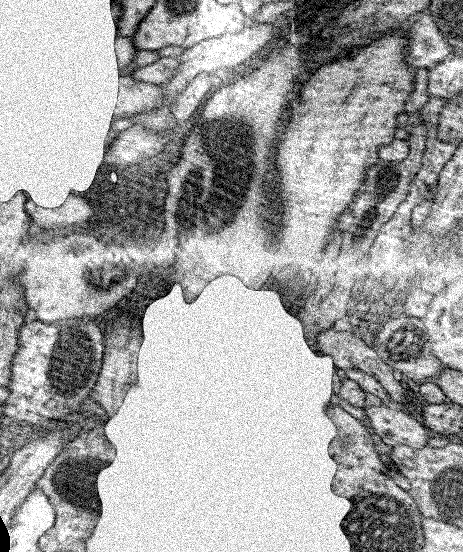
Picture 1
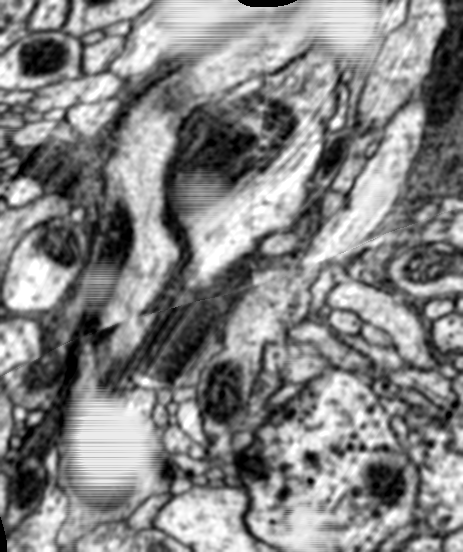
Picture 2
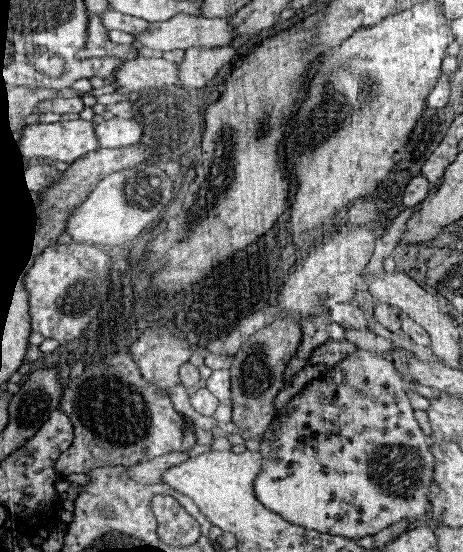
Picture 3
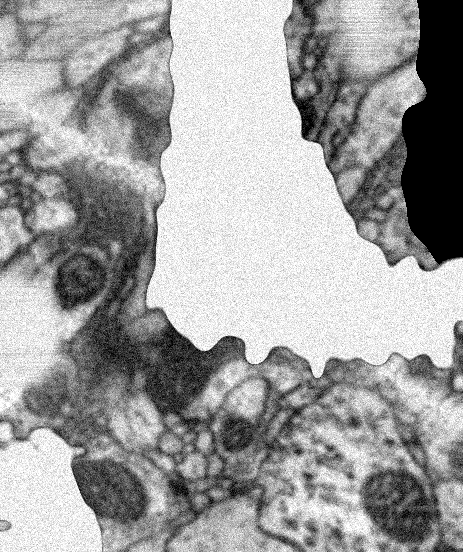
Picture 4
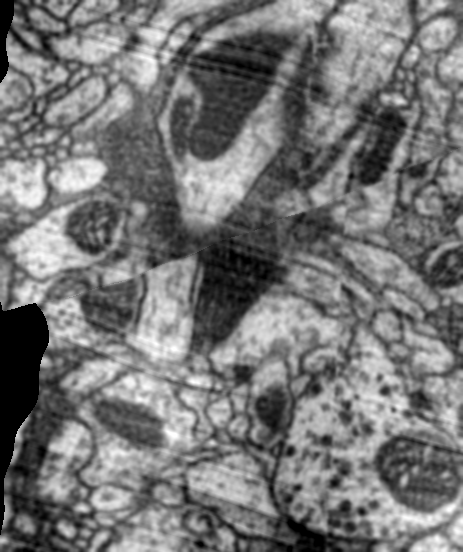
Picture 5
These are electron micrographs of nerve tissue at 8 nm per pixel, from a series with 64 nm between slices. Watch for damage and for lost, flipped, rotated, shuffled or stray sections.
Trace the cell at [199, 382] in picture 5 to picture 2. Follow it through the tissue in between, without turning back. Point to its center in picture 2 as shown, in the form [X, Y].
[160, 415]

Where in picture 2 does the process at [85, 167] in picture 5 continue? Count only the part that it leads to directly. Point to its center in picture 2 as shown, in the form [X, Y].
[17, 191]

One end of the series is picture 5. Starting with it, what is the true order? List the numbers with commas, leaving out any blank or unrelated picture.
5, 1, 4, 3, 2

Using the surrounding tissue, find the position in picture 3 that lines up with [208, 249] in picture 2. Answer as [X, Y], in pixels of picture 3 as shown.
[305, 208]

